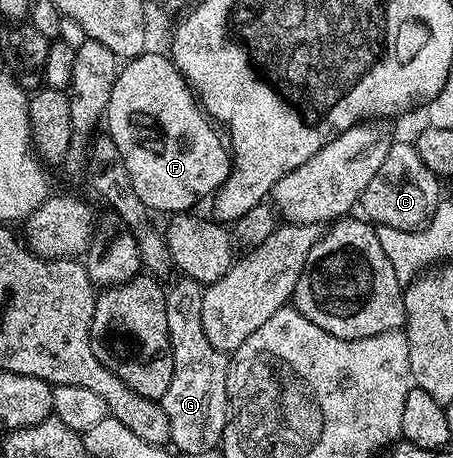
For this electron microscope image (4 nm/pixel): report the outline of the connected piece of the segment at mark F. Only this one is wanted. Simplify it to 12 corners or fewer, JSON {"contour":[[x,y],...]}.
{"contour":[[171,56],[119,66],[107,136],[138,199],[195,210],[232,155]]}

